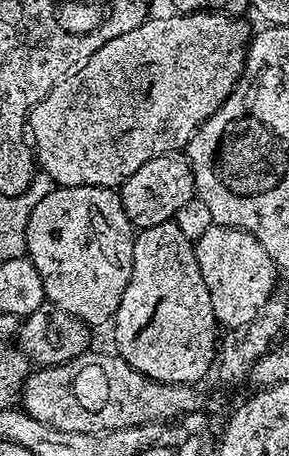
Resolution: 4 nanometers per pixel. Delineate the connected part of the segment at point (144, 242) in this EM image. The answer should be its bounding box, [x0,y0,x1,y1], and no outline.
[111,221,215,386]

